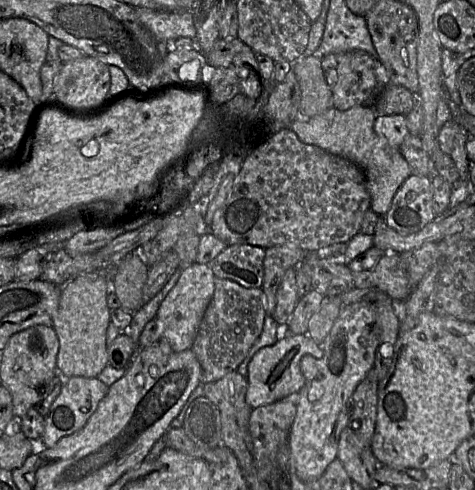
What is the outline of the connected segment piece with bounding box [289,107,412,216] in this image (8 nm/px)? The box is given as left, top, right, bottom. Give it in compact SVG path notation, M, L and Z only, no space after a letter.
M332 107L306 121L297 118L289 128L301 142L346 158L359 166L365 174L366 188L371 197L371 209L379 216L385 216L396 192L412 175L412 170L400 148L391 146L385 138L374 131L376 117L374 107L355 107L346 111Z

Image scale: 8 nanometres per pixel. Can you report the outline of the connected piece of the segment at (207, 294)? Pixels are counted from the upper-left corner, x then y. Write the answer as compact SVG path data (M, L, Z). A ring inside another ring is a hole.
M194 263L181 273L175 286L161 302L156 319L163 323L162 341L166 341L173 352L182 352L192 347L214 291L215 275L211 267Z

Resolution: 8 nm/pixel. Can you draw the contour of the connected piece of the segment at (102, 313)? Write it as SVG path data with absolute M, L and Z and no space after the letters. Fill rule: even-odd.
M97 274L80 275L61 288L53 327L59 339L57 372L64 378L97 377L108 365L106 336L111 322L107 296L112 281Z

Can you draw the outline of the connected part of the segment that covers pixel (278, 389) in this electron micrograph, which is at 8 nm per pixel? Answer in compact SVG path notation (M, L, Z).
M289 333L274 345L261 348L248 365L246 403L254 409L299 392L305 384L301 371L301 360L305 355L312 355L317 359L324 356L322 347L308 334Z

